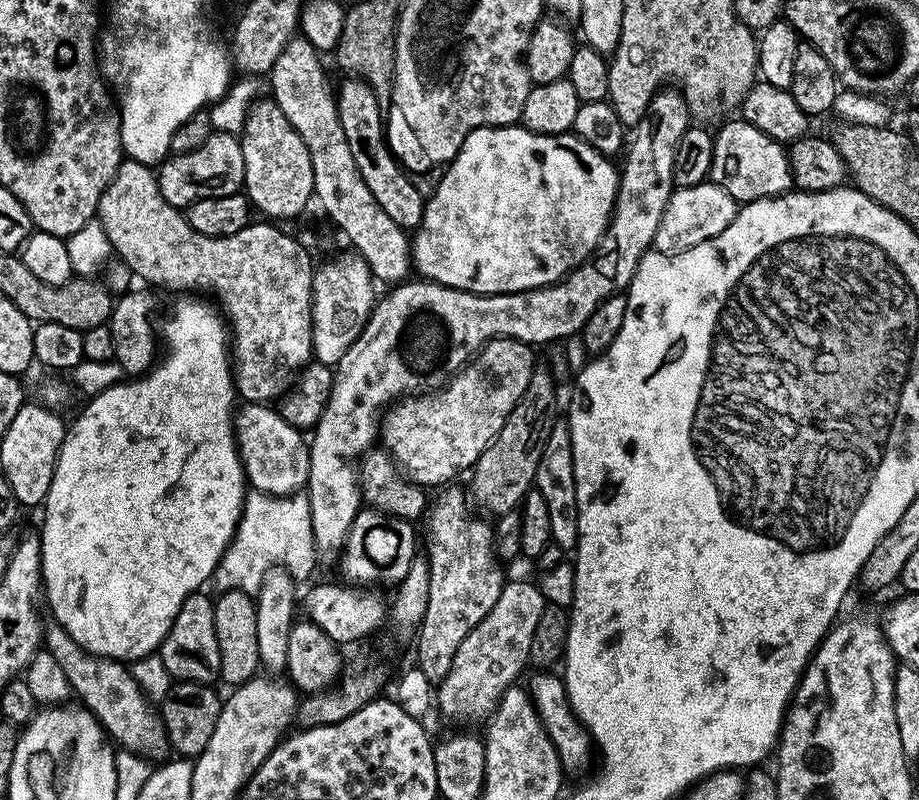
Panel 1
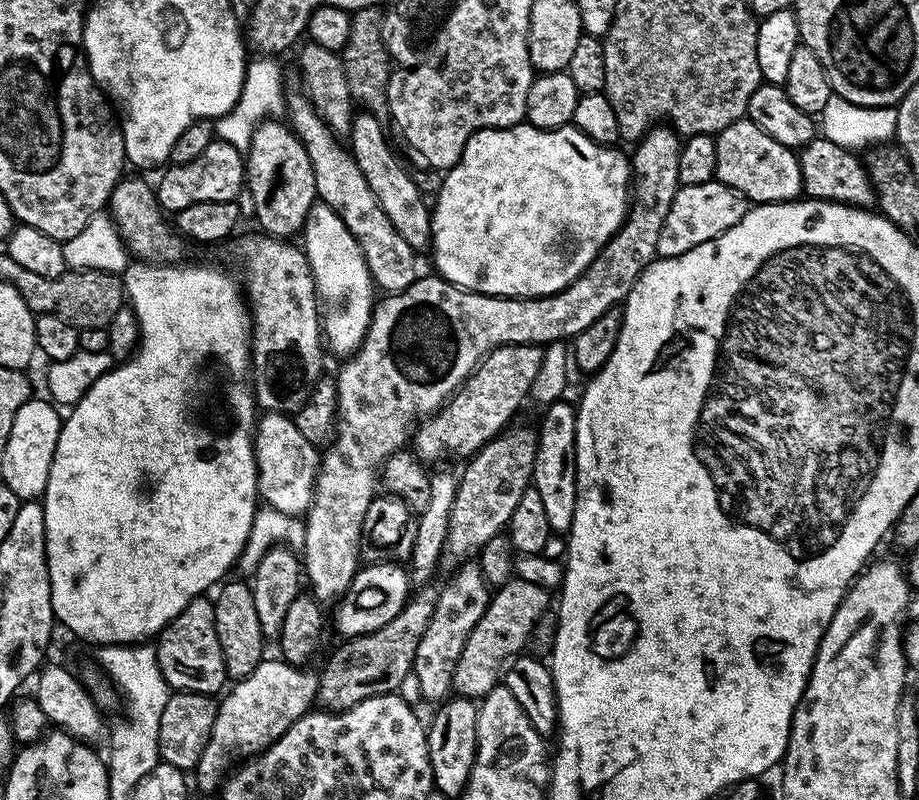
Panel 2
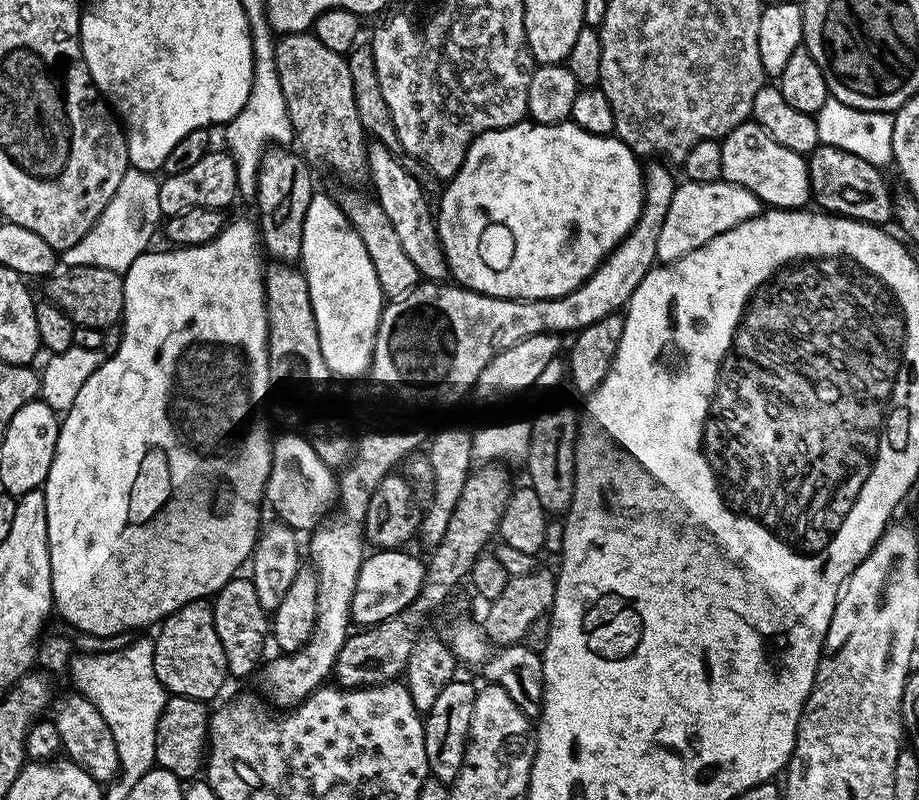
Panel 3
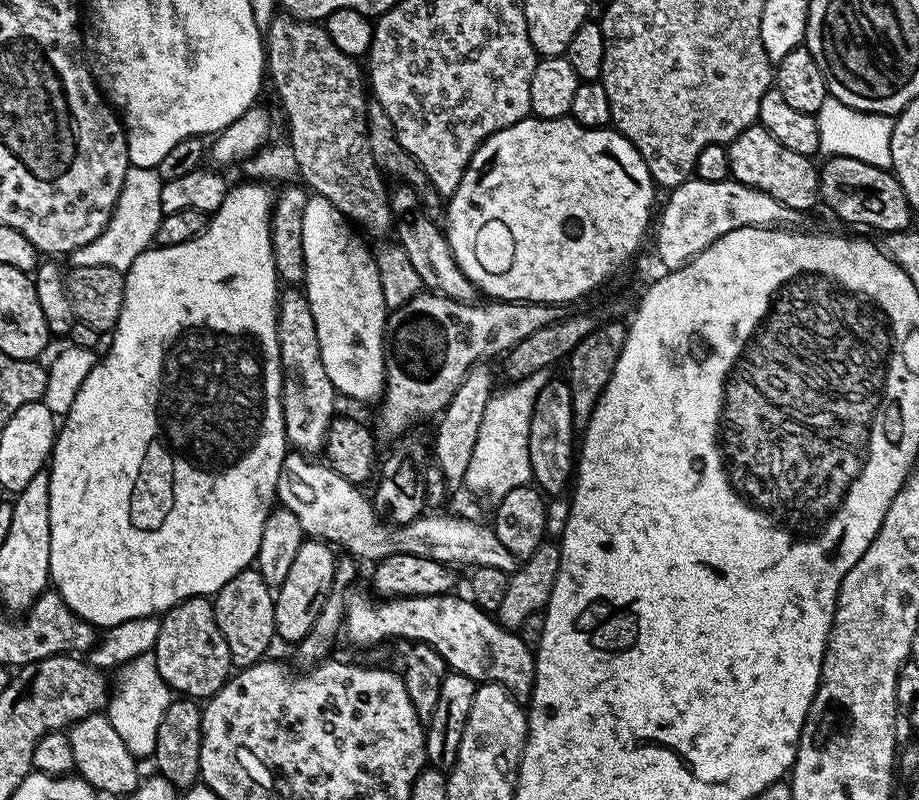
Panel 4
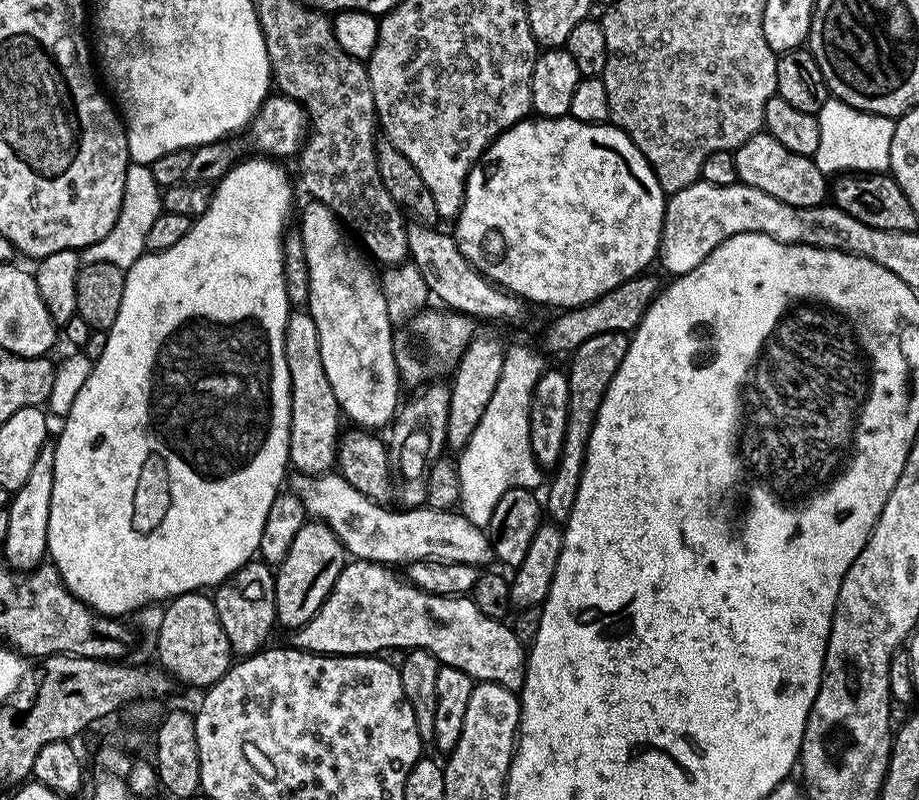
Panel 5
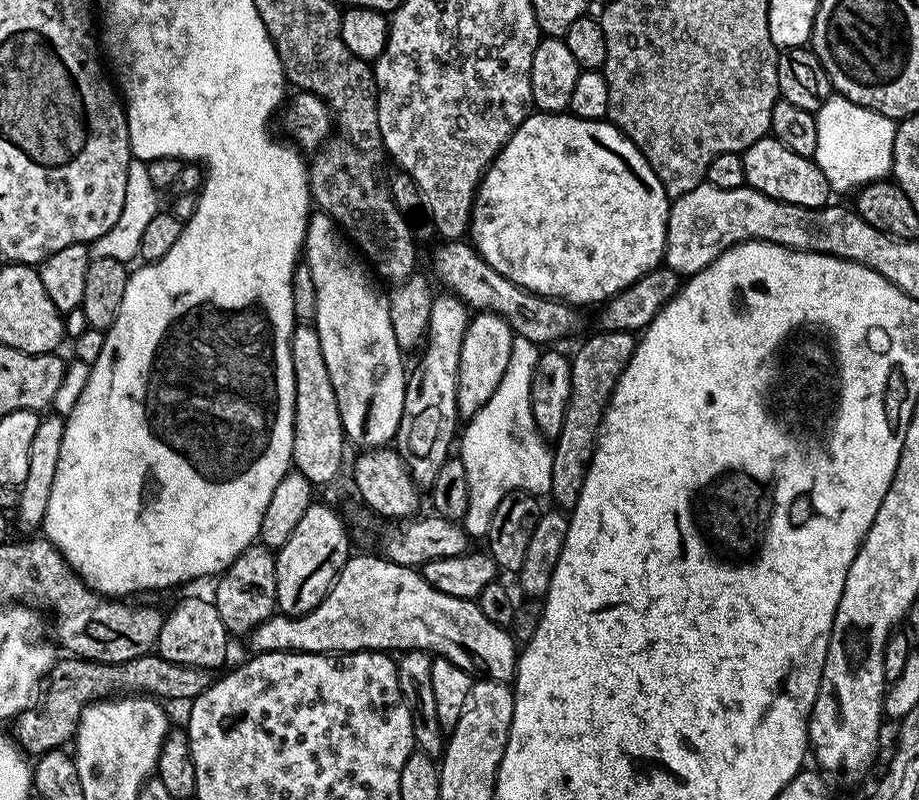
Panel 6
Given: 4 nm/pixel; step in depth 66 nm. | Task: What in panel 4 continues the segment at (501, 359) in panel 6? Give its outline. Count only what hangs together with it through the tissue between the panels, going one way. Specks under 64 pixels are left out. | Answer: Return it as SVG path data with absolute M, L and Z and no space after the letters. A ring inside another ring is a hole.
M487 363L475 364L462 380L462 386L450 398L448 405L440 413L436 424L436 441L430 444L430 452L433 452L434 463L442 470L449 489L464 484L464 475L469 469L470 458L473 457L474 444L478 439L478 430L481 429L482 418L485 417L487 403L494 395L492 388L492 372Z

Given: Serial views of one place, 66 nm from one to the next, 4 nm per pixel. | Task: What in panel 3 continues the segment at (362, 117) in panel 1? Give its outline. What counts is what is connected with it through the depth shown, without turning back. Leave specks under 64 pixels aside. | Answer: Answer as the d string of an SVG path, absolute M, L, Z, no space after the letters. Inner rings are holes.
M375 142L368 145L368 180L376 191L376 203L382 206L382 210L386 210L386 218L390 218L394 234L398 234L405 254L410 257L410 262L414 262L420 277L428 282L447 281L450 273L444 257L444 247L436 229L433 205L424 193L423 186L410 175L406 166L400 164L387 146Z

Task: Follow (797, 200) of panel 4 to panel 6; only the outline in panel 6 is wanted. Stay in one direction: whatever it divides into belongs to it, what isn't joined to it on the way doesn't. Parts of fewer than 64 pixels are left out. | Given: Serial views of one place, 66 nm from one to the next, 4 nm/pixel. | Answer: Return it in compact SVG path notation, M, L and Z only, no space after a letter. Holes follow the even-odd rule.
M771 135L754 142L754 146L747 148L742 155L747 187L766 194L772 200L803 208L823 208L829 203L828 179L826 174L822 174L815 159L794 154L794 150L782 146L782 142L778 142Z

